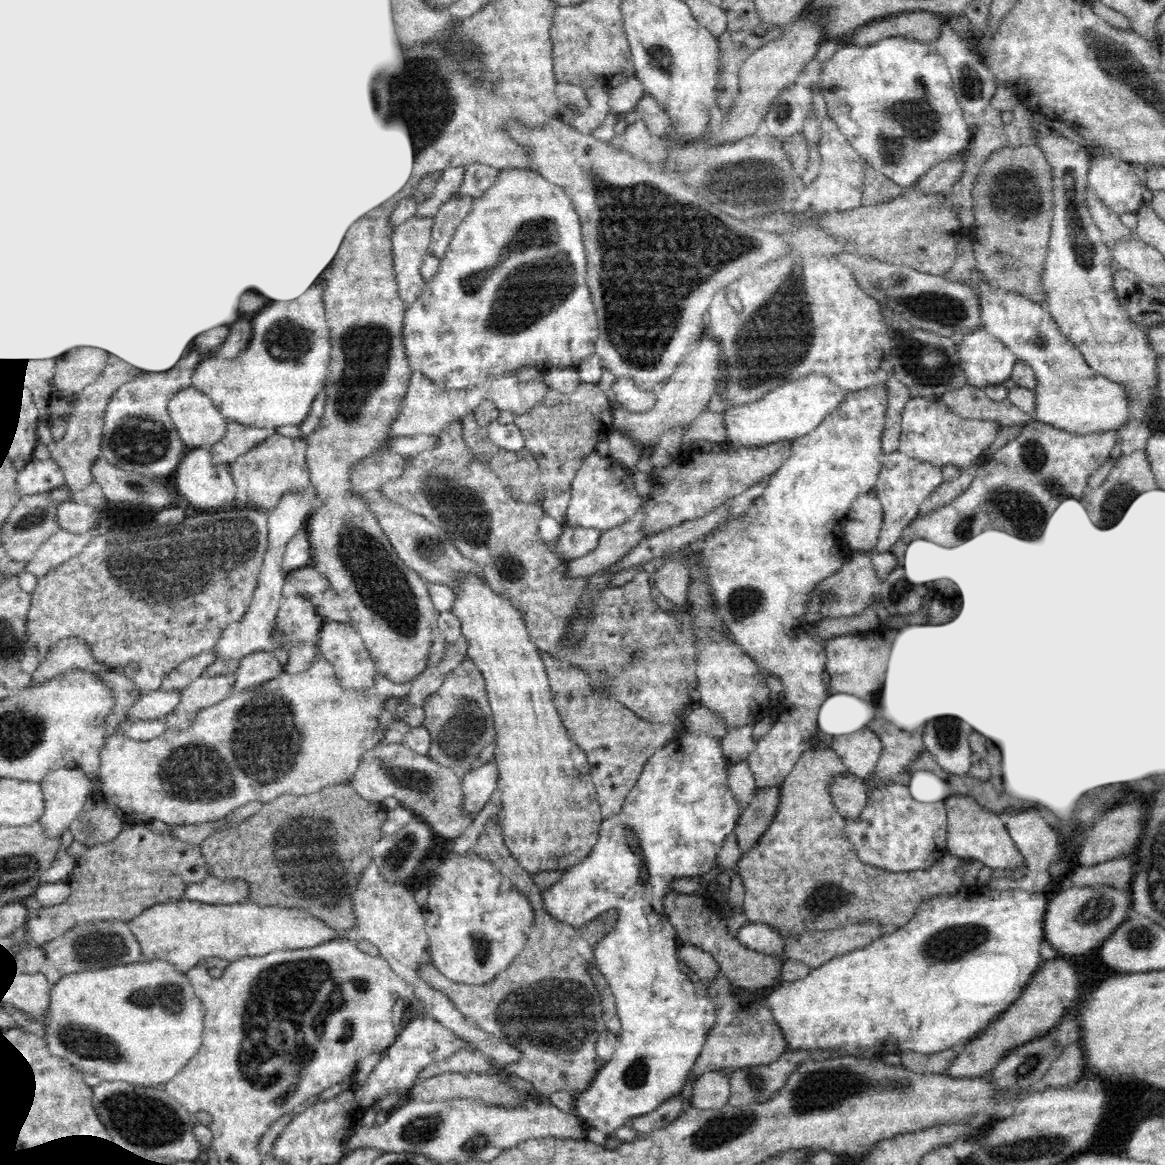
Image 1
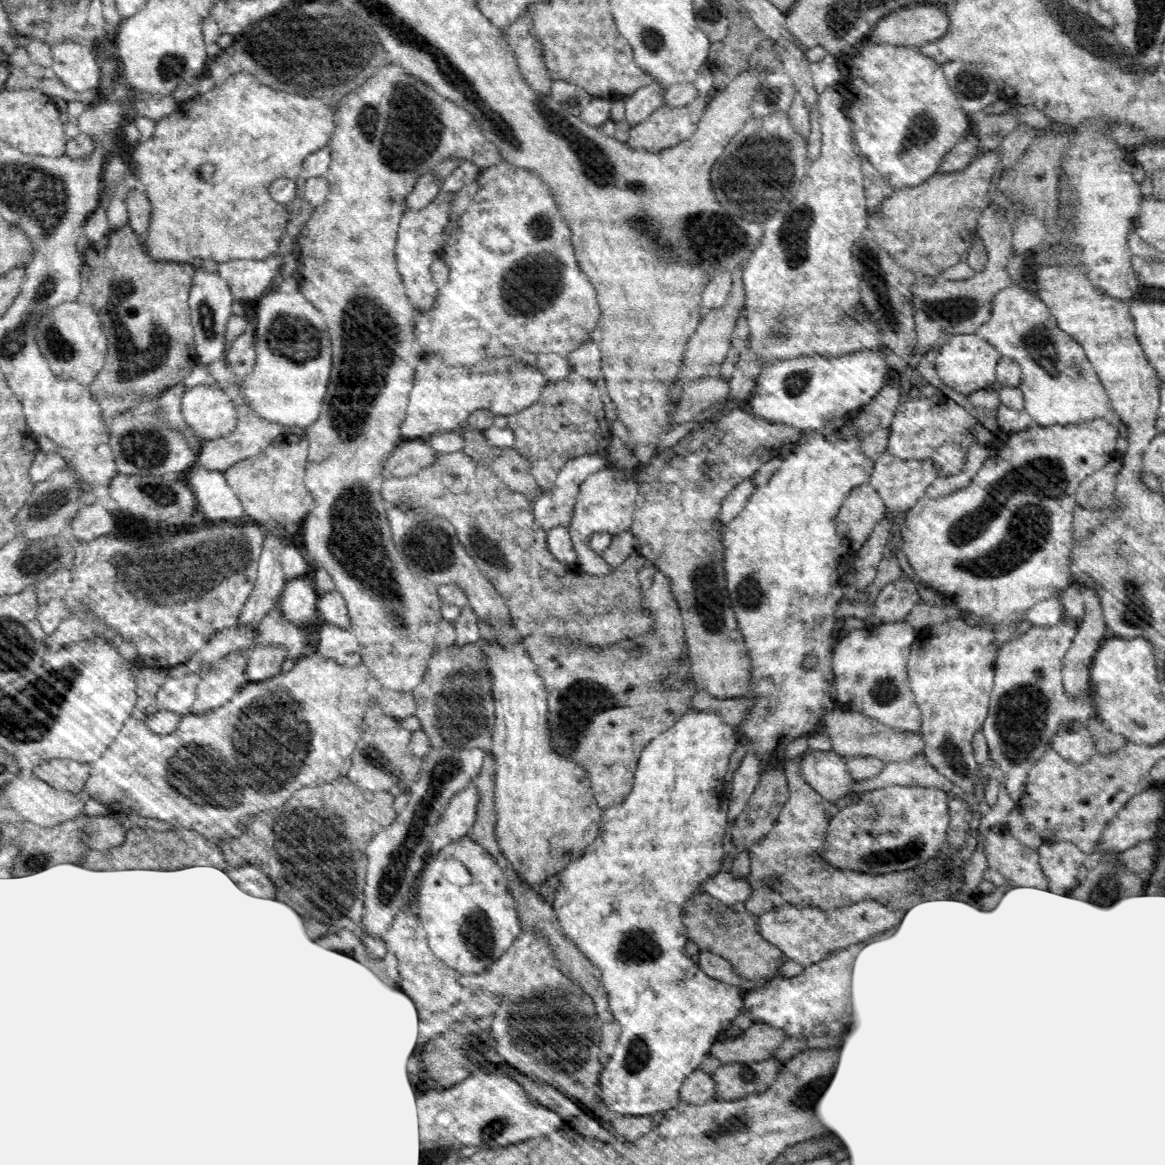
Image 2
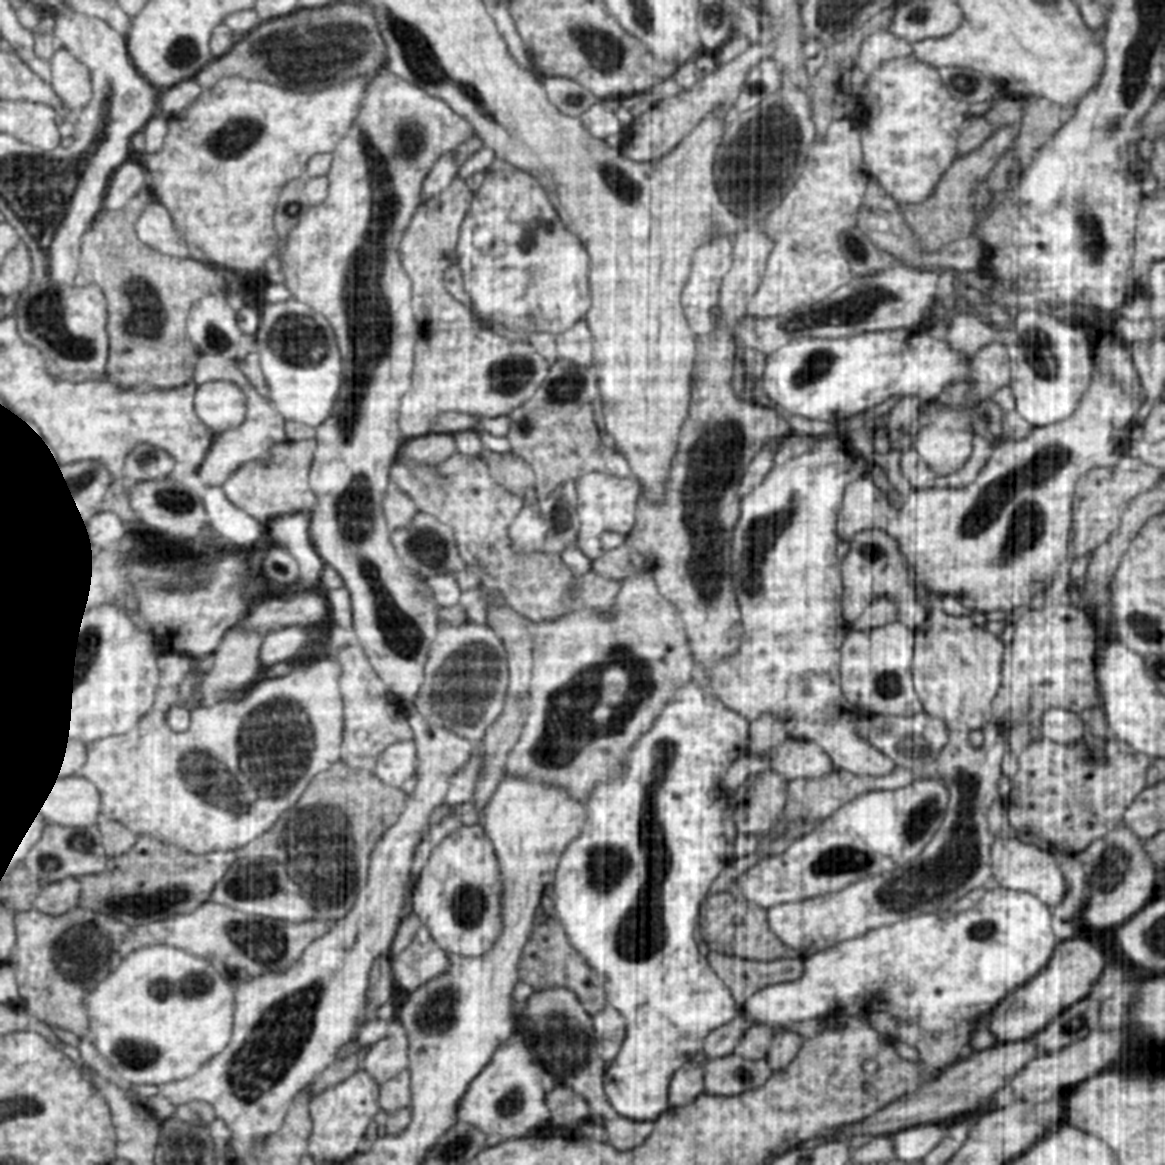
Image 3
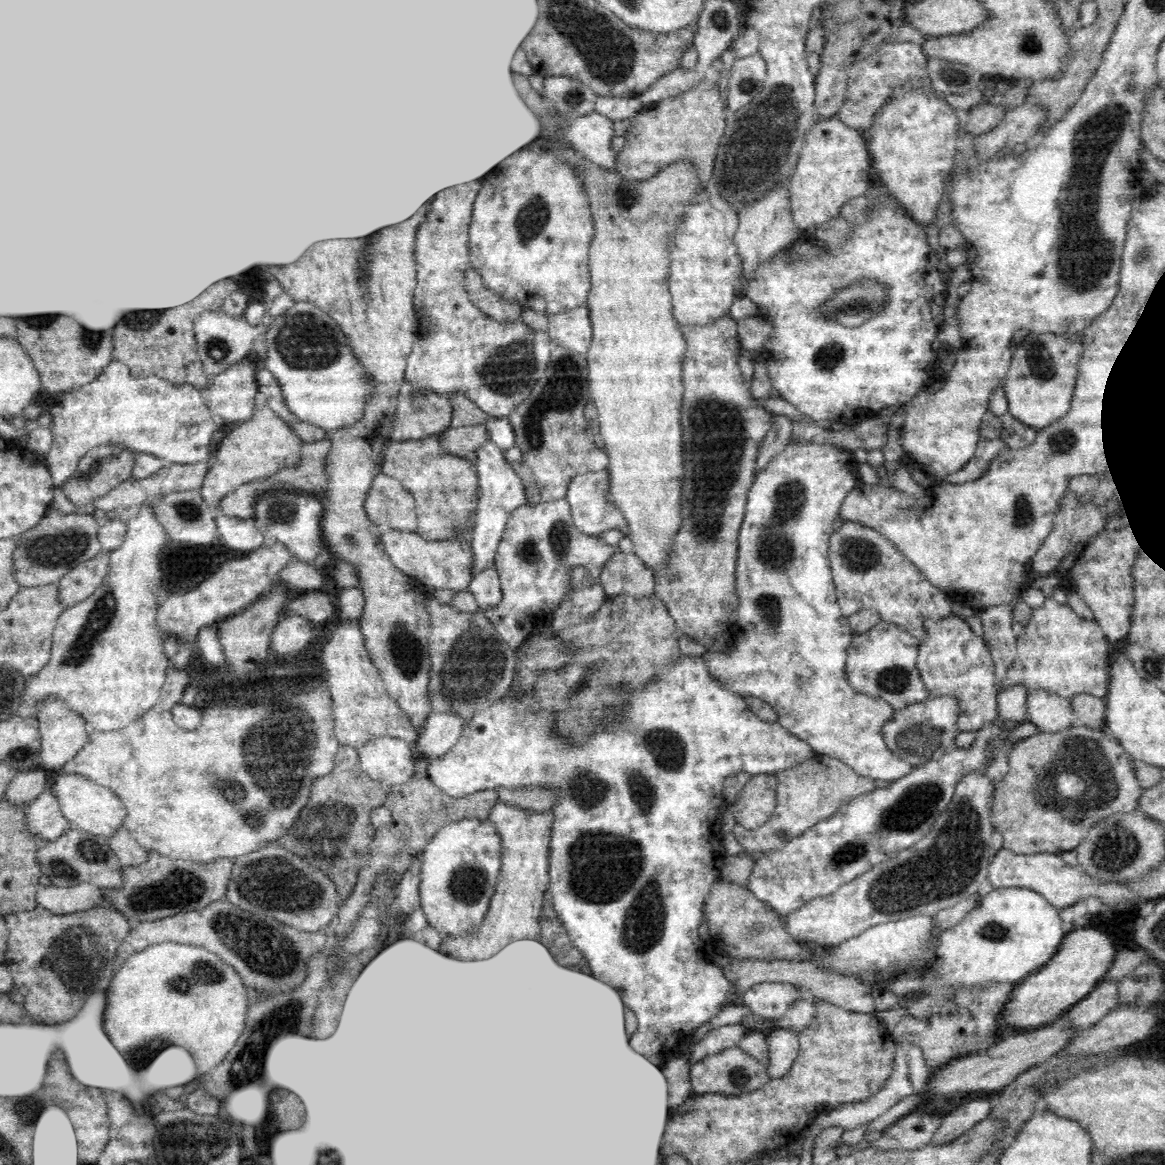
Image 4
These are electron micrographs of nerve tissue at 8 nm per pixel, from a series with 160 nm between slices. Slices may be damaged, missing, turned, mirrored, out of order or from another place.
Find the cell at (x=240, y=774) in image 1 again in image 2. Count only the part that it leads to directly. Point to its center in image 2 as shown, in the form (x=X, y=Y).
(x=298, y=730)

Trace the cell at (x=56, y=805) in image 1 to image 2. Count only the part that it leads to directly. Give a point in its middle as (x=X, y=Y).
(x=66, y=775)

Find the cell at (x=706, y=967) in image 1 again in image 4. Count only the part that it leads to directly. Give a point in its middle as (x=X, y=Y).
(x=847, y=992)

